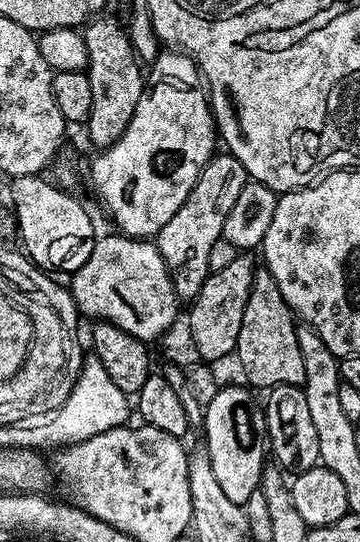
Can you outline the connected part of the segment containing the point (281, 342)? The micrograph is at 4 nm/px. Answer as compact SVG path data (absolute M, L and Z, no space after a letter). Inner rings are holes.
M265 269L254 272L252 291L248 293L248 305L244 305L244 321L240 325L237 359L246 374L245 382L251 388L269 389L280 385L302 387L305 384L306 370L304 357L300 357L296 316L284 301L280 285L276 285L276 277L272 277L272 273Z

